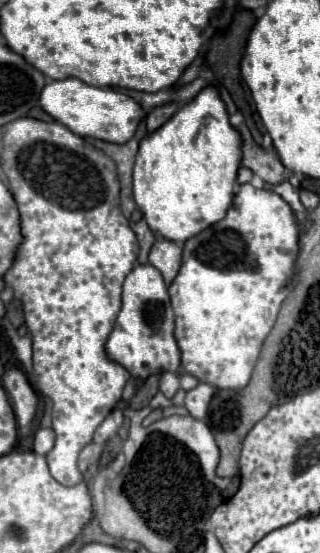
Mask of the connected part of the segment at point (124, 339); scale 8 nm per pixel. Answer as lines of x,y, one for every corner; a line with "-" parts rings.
138,264
126,276
122,288
122,310
108,338
106,352
132,376
142,380
156,372
180,372
180,352
174,340
174,310
168,298
168,286
152,264

